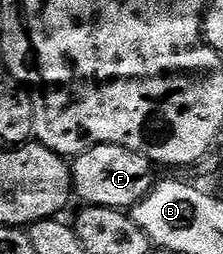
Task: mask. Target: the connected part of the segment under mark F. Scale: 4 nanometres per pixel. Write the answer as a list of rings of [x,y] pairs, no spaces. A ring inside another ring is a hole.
[[[95,145],[71,162],[72,192],[75,200],[85,206],[131,210],[152,189],[156,182],[153,162],[138,151],[117,145]],[[154,170],[154,171],[153,171]]]

